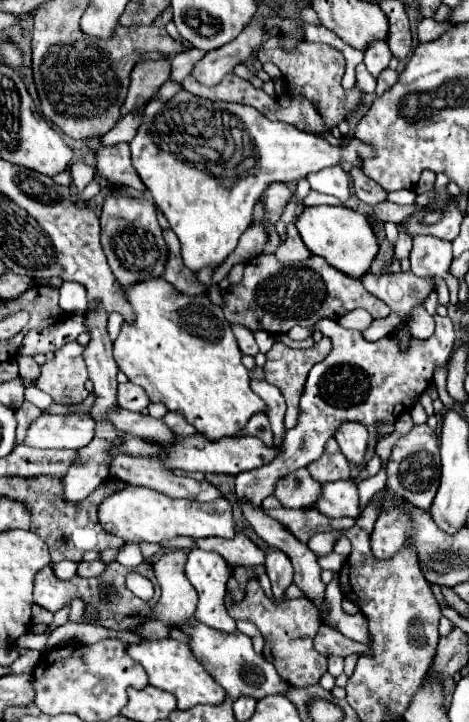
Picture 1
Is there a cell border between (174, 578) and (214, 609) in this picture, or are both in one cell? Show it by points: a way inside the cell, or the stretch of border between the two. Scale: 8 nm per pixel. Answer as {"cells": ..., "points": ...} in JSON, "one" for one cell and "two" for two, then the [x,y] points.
{"cells":"two","points":[[187,553],[184,574],[190,580],[198,595],[196,611],[191,619]]}

